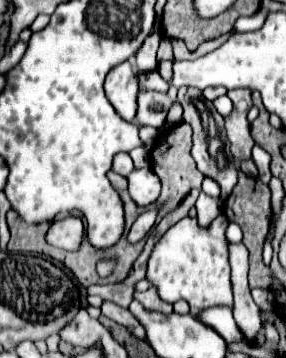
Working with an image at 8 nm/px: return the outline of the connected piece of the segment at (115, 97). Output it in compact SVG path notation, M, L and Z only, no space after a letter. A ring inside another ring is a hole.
M129 62L115 66L105 80L105 94L113 104L115 112L123 118L133 122L137 112L137 78Z

